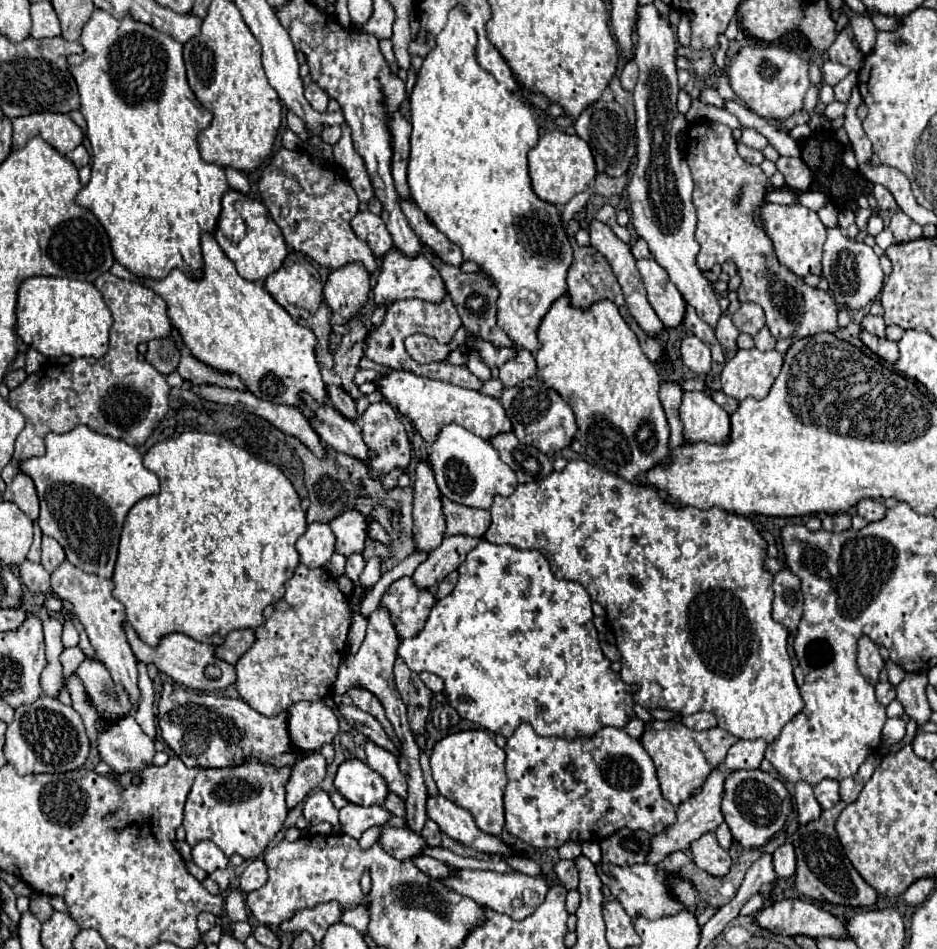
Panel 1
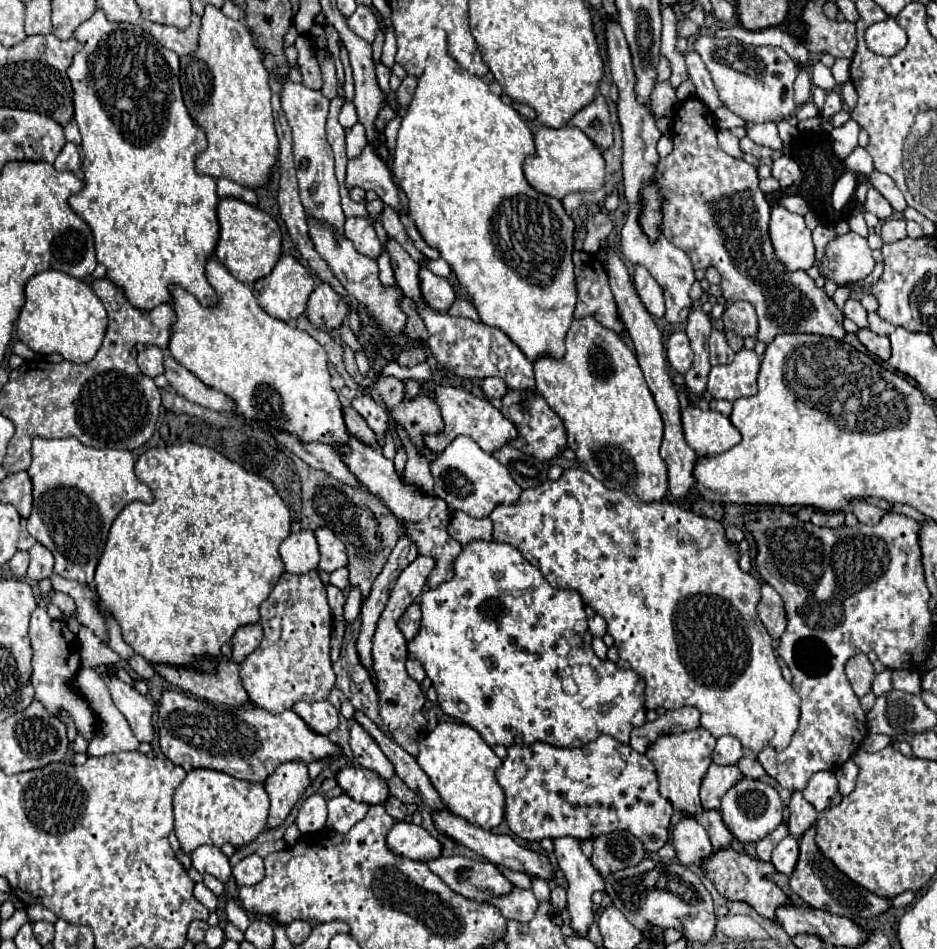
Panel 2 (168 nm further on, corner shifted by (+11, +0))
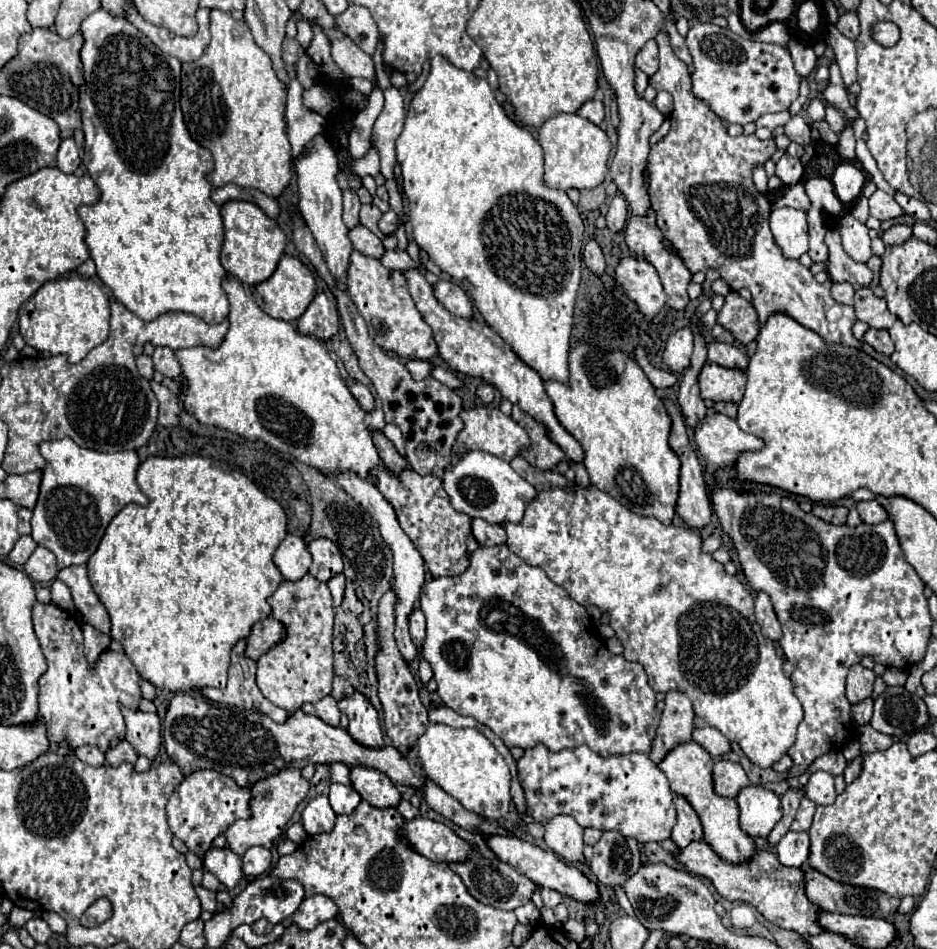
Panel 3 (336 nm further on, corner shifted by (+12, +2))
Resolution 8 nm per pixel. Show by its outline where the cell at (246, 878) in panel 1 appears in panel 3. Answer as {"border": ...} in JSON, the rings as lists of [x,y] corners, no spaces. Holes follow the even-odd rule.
{"border":[[[250,847],[242,855],[242,869],[248,877],[260,877],[270,871],[272,867],[272,851],[266,847]]]}

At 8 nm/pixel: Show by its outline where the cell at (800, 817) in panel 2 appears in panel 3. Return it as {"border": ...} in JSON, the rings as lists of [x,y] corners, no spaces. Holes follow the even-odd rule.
{"border":[[[804,797],[802,803],[800,803],[800,809],[796,813],[796,819],[790,825],[790,831],[808,831],[810,825],[812,825],[814,811],[816,811],[816,803],[810,801],[808,797]]]}

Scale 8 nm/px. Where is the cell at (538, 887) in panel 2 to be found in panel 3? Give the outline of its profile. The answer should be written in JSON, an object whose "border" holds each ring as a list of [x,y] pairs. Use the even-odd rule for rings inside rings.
{"border":[[[542,889],[542,899],[544,899],[546,907],[552,907],[552,909],[564,901],[564,897],[558,891],[552,891],[552,889]]]}

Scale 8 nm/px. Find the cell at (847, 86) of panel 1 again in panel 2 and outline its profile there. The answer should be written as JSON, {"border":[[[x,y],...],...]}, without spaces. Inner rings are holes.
{"border":[[[829,91],[829,93],[827,93],[827,101],[825,101],[823,109],[821,109],[821,115],[823,115],[823,117],[831,117],[831,115],[835,115],[841,107],[843,107],[843,101],[841,101],[839,93]]]}

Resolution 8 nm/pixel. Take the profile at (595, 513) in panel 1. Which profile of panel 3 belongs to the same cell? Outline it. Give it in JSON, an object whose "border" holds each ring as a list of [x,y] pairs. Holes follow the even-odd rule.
{"border":[[[590,485],[588,489],[576,487],[574,493],[568,493],[566,489],[560,487],[550,487],[548,491],[538,491],[538,497],[528,505],[526,515],[522,519],[522,523],[506,523],[504,525],[506,533],[508,533],[508,547],[512,553],[516,553],[522,561],[526,561],[528,565],[534,567],[542,567],[546,571],[546,575],[560,587],[564,587],[568,591],[568,595],[588,607],[588,605],[596,605],[600,611],[610,615],[610,627],[616,631],[616,637],[622,641],[624,645],[624,657],[628,661],[636,661],[644,667],[646,675],[648,675],[648,683],[654,691],[682,691],[694,707],[696,717],[700,717],[702,721],[706,721],[710,727],[716,727],[718,731],[722,731],[732,743],[738,743],[740,749],[744,751],[744,755],[758,767],[772,767],[774,763],[778,763],[788,749],[794,745],[796,741],[796,729],[800,725],[800,721],[804,719],[802,713],[802,705],[796,699],[796,695],[792,693],[792,683],[790,679],[784,675],[782,671],[782,659],[778,657],[774,643],[770,639],[766,639],[760,631],[760,625],[756,623],[754,617],[754,599],[752,593],[746,585],[742,585],[734,575],[728,575],[724,571],[724,565],[714,561],[712,555],[702,553],[700,545],[702,545],[702,537],[698,531],[688,529],[688,527],[676,527],[676,525],[662,525],[658,519],[654,517],[638,517],[636,513],[632,513],[630,509],[622,507],[614,497],[610,497],[608,493],[596,489],[594,485]]]}

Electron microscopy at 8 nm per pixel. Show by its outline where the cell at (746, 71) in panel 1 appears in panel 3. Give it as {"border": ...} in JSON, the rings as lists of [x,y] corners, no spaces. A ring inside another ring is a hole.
{"border":[[[710,21],[694,23],[686,35],[686,45],[692,55],[692,93],[694,97],[708,103],[708,107],[724,121],[728,123],[740,123],[746,125],[750,121],[756,121],[764,113],[778,113],[788,111],[790,103],[798,97],[800,89],[800,75],[794,71],[792,59],[788,49],[772,43],[760,43],[744,39],[730,29],[718,27]]]}

